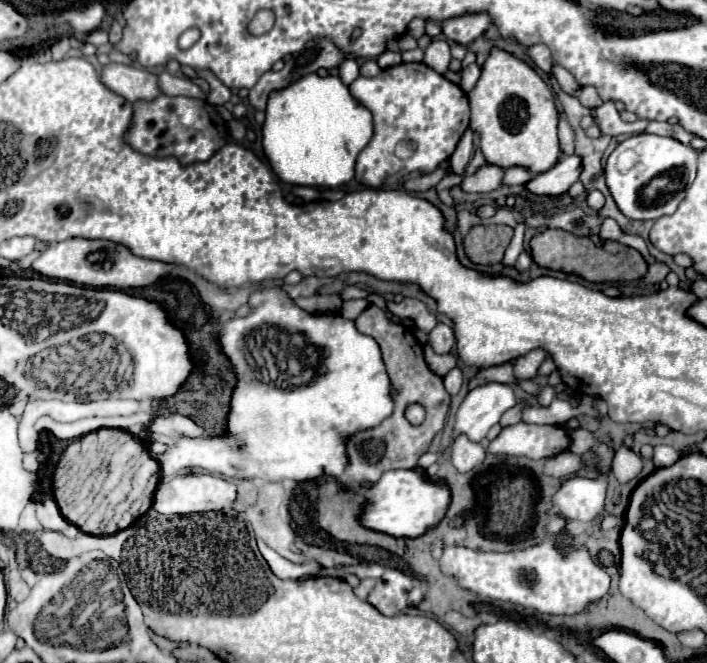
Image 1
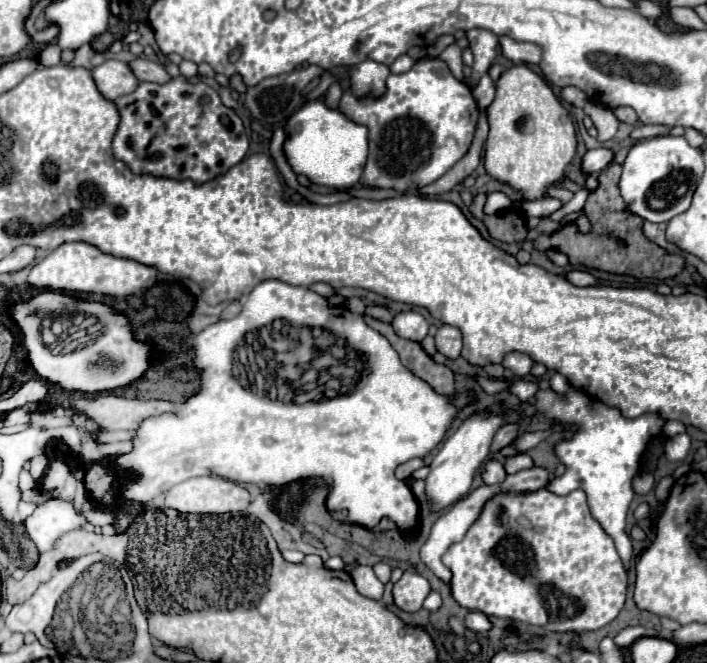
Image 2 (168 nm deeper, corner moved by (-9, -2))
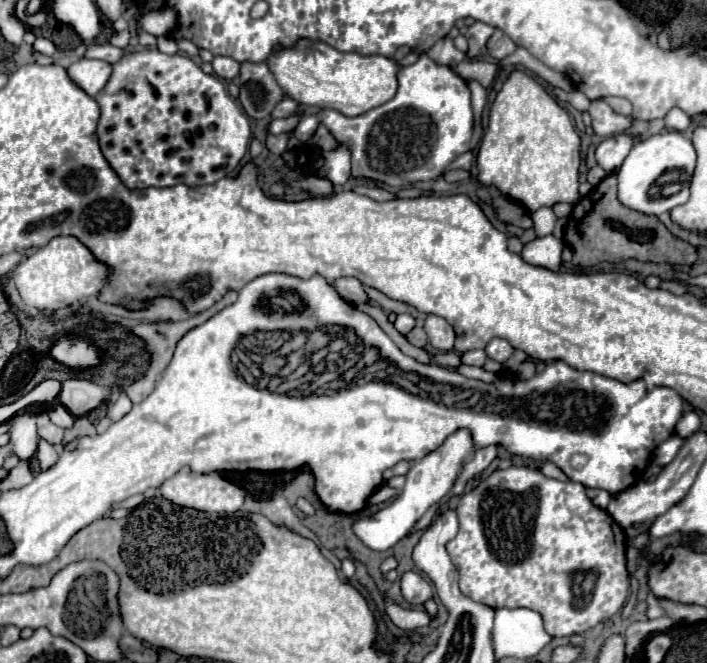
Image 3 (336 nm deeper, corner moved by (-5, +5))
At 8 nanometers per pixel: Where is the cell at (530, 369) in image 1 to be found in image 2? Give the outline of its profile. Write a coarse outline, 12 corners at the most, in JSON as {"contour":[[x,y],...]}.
{"contour":[[508,353],[502,365],[516,377],[528,377],[534,361],[524,353]]}

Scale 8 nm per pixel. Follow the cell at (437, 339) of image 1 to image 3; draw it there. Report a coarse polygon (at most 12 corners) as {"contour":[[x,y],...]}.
{"contour":[[428,314],[424,330],[442,352],[454,350],[454,330],[442,316]]}

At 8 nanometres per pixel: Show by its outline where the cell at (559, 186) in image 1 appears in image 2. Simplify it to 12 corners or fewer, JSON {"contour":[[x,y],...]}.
{"contour":[[588,149],[582,173],[602,171],[612,161],[610,149]]}

